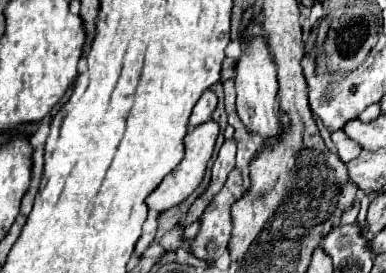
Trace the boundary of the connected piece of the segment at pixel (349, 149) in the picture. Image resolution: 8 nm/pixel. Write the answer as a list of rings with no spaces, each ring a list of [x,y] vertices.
[[[338,130],[332,133],[331,139],[337,148],[340,159],[344,163],[348,163],[353,160],[361,152],[361,147],[356,142],[348,138],[343,130]]]

